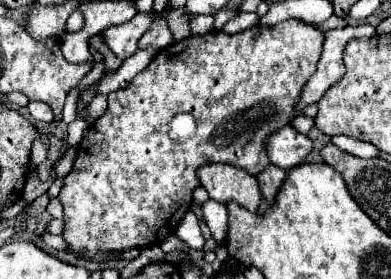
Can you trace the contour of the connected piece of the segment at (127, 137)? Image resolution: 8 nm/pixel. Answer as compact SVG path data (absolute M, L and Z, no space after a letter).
M296 19L290 21L282 21L276 23L272 27L266 25L254 25L250 29L244 29L236 35L226 35L222 31L212 31L206 35L194 35L190 39L172 43L170 47L162 49L152 61L150 65L132 79L132 83L126 89L118 89L114 93L108 95L108 109L102 115L102 119L98 119L94 125L88 127L88 131L84 133L80 145L78 145L78 155L74 161L72 171L64 177L64 185L60 189L60 203L64 207L64 239L70 245L70 251L76 255L84 255L88 259L94 261L108 261L106 253L108 251L122 251L122 249L132 249L132 247L148 247L152 243L158 243L160 239L164 239L166 235L174 233L182 215L186 215L186 211L190 209L192 203L192 189L198 185L198 181L194 181L194 171L200 165L206 163L230 163L236 167L246 169L248 173L256 175L260 173L266 165L268 165L268 155L266 155L266 139L268 135L272 135L274 131L292 125L294 117L296 117L296 101L298 95L302 95L302 87L306 83L306 79L310 79L310 75L314 75L316 71L316 63L320 59L322 53L322 43L324 43L324 35L322 31L300 23Z

